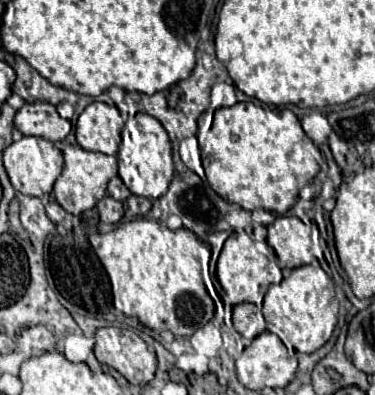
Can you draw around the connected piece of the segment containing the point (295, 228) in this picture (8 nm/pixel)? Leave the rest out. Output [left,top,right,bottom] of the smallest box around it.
[267,215,313,269]

